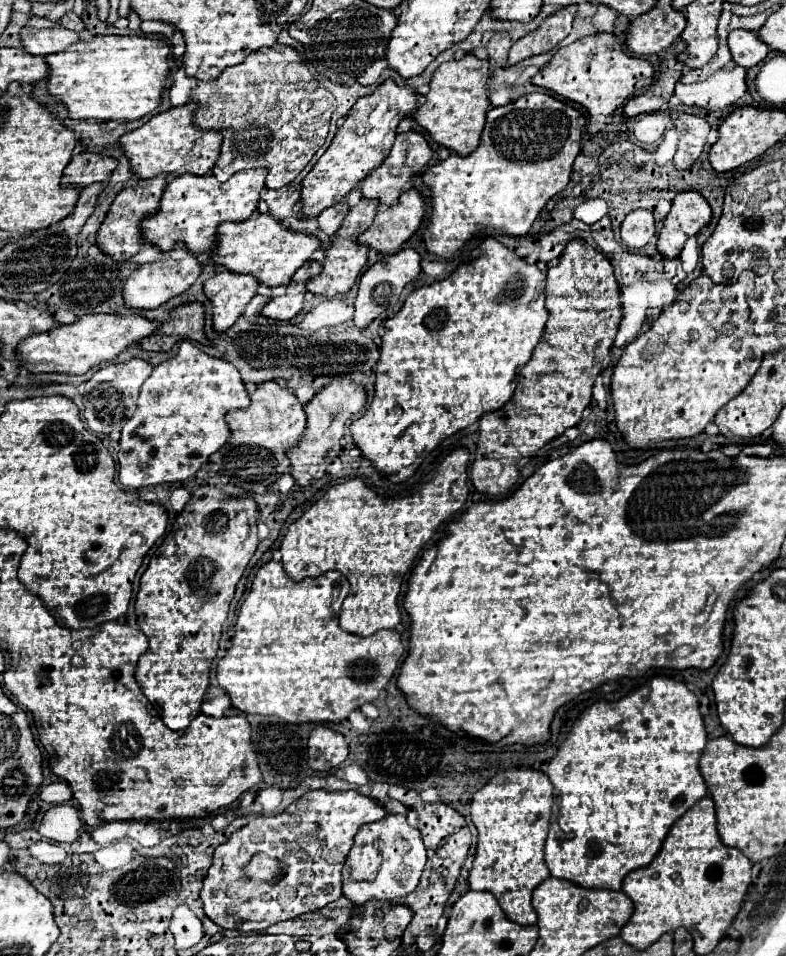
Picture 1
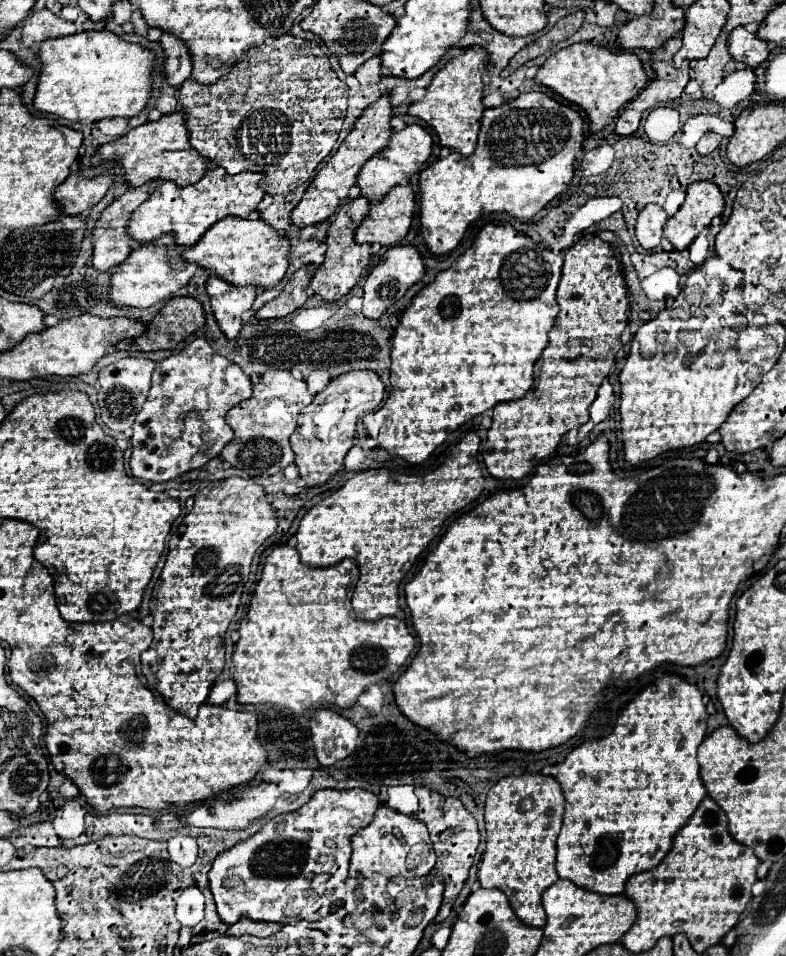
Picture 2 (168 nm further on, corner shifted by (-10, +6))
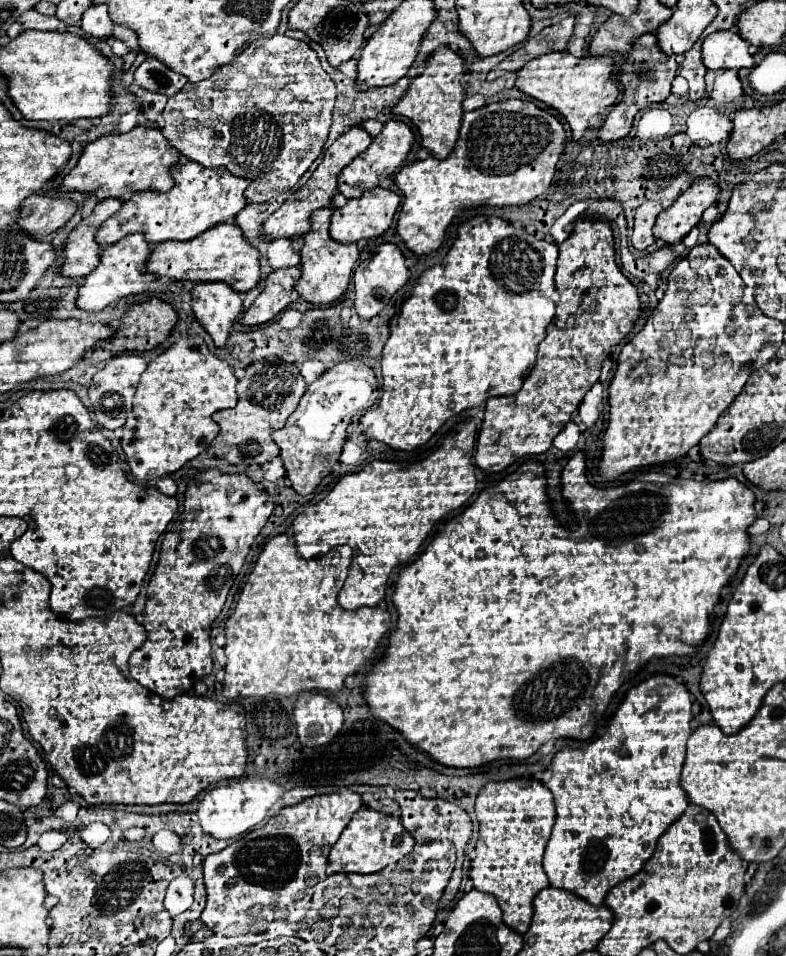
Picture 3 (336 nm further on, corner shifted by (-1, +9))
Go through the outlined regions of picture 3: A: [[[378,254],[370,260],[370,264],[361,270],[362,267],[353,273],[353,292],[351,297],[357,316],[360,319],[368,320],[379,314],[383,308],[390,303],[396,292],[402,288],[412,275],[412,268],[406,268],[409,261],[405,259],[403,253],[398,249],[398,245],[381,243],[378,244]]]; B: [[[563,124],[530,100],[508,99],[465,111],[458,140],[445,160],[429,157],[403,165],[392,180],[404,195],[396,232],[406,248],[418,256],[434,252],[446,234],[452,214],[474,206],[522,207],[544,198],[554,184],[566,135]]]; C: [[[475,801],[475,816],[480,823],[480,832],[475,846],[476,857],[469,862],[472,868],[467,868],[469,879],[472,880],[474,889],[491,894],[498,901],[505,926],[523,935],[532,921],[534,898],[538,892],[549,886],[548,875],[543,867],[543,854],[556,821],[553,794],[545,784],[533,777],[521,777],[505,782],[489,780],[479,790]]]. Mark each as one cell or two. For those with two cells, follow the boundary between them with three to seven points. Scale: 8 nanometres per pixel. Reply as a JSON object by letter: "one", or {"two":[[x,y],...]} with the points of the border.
{"A":"one","B":"one","C":"one"}

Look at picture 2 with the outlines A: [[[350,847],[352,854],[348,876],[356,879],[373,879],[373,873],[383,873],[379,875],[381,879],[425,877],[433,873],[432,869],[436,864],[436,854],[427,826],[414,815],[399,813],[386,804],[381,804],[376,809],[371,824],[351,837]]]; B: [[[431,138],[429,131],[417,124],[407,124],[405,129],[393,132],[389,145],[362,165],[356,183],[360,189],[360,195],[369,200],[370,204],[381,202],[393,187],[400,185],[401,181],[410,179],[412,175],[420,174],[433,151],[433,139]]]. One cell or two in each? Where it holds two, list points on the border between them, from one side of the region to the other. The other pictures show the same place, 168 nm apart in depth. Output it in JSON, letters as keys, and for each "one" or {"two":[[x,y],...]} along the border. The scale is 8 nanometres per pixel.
{"A":"one","B":"one"}

